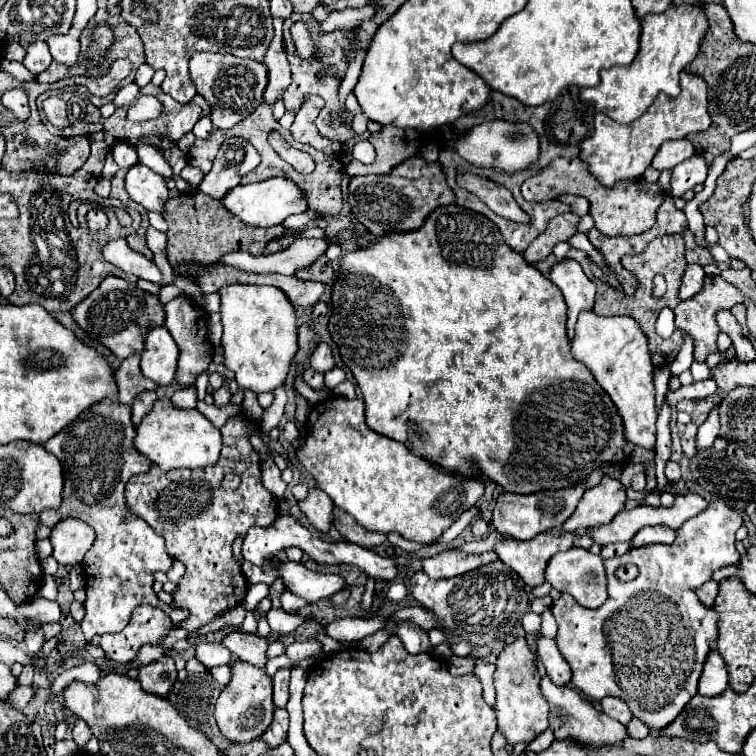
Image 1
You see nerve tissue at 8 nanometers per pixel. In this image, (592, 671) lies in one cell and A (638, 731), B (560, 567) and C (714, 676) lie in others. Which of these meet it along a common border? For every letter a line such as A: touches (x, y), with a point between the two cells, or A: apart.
A: touches (643, 723)
B: touches (607, 590)
C: touches (703, 669)

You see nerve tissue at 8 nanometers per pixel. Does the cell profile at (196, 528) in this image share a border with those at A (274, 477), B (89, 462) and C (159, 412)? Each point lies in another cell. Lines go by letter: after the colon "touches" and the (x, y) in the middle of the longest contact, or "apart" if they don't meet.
A: touches (263, 483)
B: touches (141, 517)
C: touches (197, 467)

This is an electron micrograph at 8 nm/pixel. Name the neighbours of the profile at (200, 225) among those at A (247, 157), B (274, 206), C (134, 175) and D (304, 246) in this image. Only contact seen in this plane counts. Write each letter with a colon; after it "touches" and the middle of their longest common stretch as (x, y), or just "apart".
A: touches (208, 194)
B: touches (244, 222)
C: touches (165, 205)
D: touches (240, 250)

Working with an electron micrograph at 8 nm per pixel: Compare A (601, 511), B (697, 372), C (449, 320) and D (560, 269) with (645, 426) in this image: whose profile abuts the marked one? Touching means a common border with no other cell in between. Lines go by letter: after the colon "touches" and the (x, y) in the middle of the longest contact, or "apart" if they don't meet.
A: apart
B: apart
C: touches (603, 390)
D: touches (576, 321)

